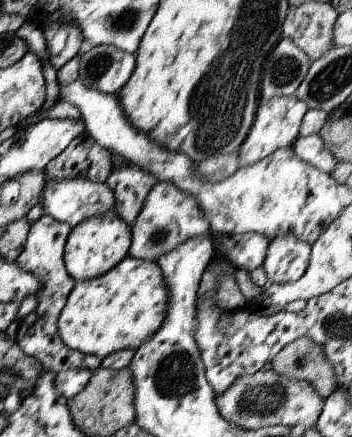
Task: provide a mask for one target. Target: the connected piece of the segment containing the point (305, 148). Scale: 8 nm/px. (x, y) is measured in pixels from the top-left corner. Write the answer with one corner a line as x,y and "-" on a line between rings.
310,134
304,138
297,139
293,150
298,158
310,166
314,166
320,172
332,175
336,170
336,156
326,148
322,137
319,134

